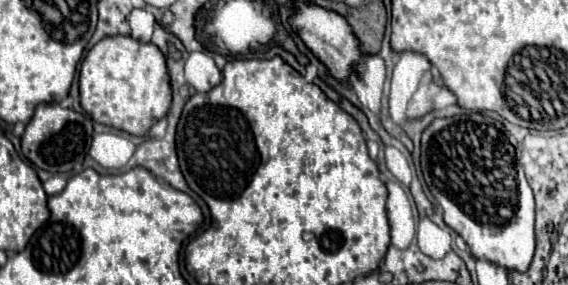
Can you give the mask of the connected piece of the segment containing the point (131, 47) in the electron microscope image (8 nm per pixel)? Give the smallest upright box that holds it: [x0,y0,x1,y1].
[80,36,172,136]

